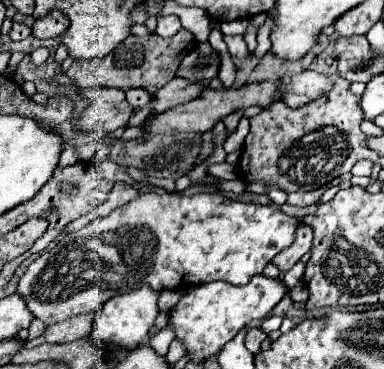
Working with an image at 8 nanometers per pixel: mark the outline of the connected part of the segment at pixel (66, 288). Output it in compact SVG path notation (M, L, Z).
M146 193L146 195L138 195L136 199L132 199L128 205L124 207L118 207L116 211L112 211L108 217L100 217L100 219L94 219L92 223L88 223L86 227L82 227L80 231L76 233L70 233L70 235L64 235L64 237L58 237L56 243L52 243L50 247L46 247L30 265L28 269L24 271L24 275L20 277L18 281L18 289L16 293L20 297L24 297L28 309L32 311L34 317L38 317L44 325L52 325L52 323L58 323L58 321L64 321L64 319L70 319L74 315L80 315L80 313L88 313L88 311L94 311L94 313L100 313L100 307L112 299L114 295L122 295L122 293L128 293L132 289L138 289L142 285L150 285L152 289L156 291L164 291L164 289L178 289L182 287L182 281L186 285L202 285L202 283L210 283L210 281L228 281L232 285L246 285L248 279L256 273L262 273L266 263L272 261L272 257L282 251L284 247L288 247L292 241L294 241L294 229L298 225L298 219L294 217L288 217L286 213L282 213L280 209L276 207L264 207L264 205L246 205L246 203L238 203L238 201L232 201L230 197L222 195L222 193L200 193L200 195L172 195L172 193L166 193L166 195L156 195L156 193Z

